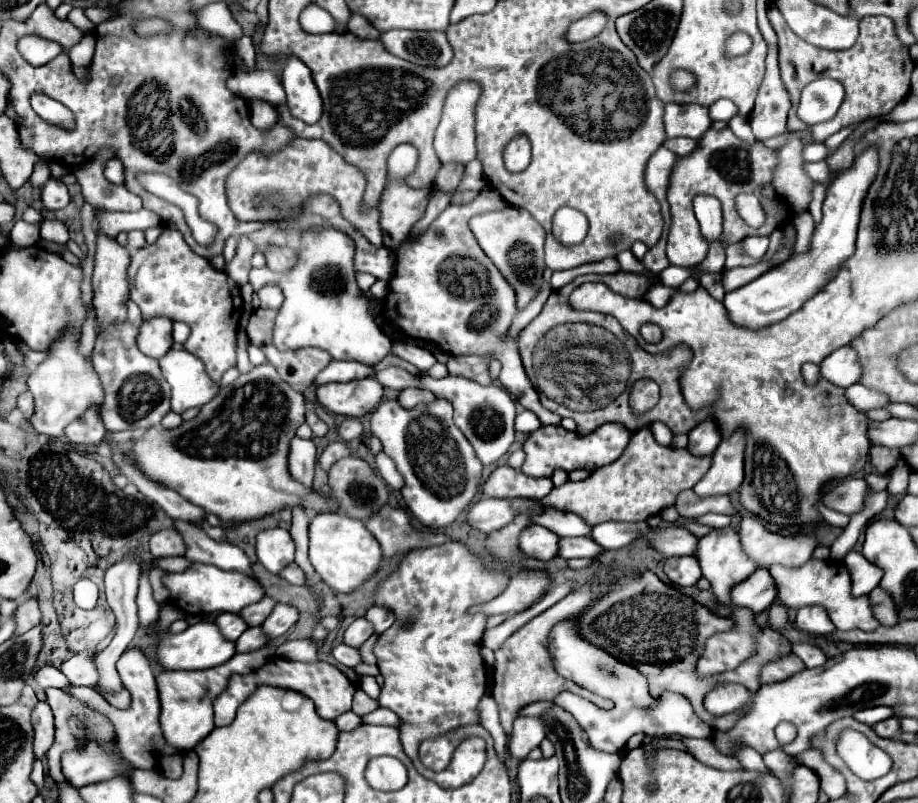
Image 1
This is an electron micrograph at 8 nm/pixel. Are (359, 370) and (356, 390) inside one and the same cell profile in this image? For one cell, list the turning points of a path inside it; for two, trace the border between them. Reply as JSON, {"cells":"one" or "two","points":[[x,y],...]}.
{"cells":"two","points":[[314,387],[326,383],[355,381],[358,379],[371,377],[372,375]]}

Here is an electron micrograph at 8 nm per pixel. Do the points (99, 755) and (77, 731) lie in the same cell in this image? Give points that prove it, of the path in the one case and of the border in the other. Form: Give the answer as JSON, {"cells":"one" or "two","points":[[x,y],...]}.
{"cells":"two","points":[[65,781],[65,775],[61,766],[61,758],[64,753],[81,750],[85,744],[91,742],[105,744],[105,746],[118,743]]}

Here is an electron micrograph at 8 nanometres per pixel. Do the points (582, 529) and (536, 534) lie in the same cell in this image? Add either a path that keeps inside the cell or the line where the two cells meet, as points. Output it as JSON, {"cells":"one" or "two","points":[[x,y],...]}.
{"cells":"two","points":[[533,524],[542,525],[542,527],[546,527],[546,529],[550,529],[550,531],[557,533],[558,537],[561,538]]}

